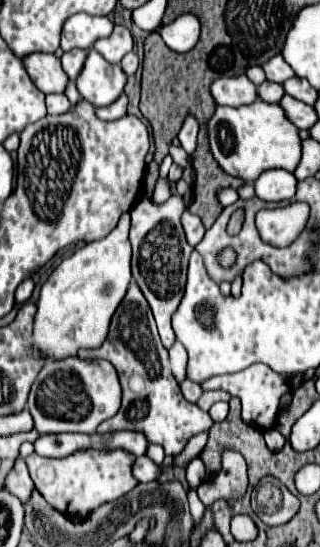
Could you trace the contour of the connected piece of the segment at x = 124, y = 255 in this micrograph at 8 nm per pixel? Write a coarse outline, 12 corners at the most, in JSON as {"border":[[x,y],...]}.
{"border":[[130,213],[42,285],[34,347],[100,347],[132,280]]}

